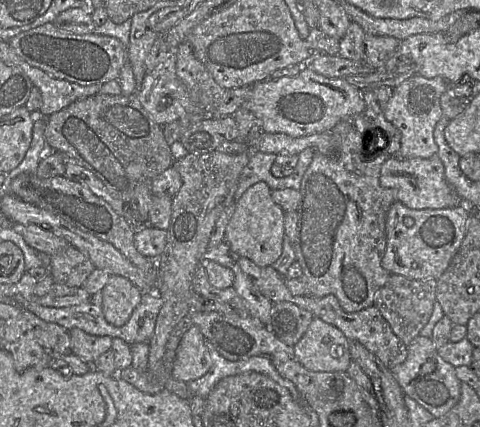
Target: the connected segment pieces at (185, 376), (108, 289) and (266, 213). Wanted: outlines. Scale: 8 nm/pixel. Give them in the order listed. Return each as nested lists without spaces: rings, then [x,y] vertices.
[[[193,325],[177,348],[172,377],[182,382],[196,380],[211,368],[211,356],[200,329]]]
[[[111,275],[102,289],[102,311],[107,322],[115,327],[125,325],[140,303],[142,293],[127,278]]]
[[[259,182],[247,189],[238,200],[225,231],[225,241],[231,250],[251,260],[258,267],[273,265],[280,257],[284,239],[283,209],[272,199],[271,189],[265,182]]]

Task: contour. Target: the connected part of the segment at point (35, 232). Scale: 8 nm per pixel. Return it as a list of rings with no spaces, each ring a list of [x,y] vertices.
[[[14,223],[12,228],[24,238],[29,246],[37,252],[43,252],[49,256],[66,249],[70,245],[64,238],[35,224]]]

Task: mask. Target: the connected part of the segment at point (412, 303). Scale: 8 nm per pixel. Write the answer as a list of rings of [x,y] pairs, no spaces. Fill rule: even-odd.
[[[390,274],[385,285],[377,292],[374,305],[390,325],[393,333],[407,347],[420,335],[420,331],[428,322],[436,302],[435,279],[416,280],[403,275]]]

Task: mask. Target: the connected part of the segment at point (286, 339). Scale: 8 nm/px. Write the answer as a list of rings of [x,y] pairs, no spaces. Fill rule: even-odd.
[[[282,301],[273,303],[269,329],[287,346],[294,347],[307,331],[314,316],[297,305]]]

